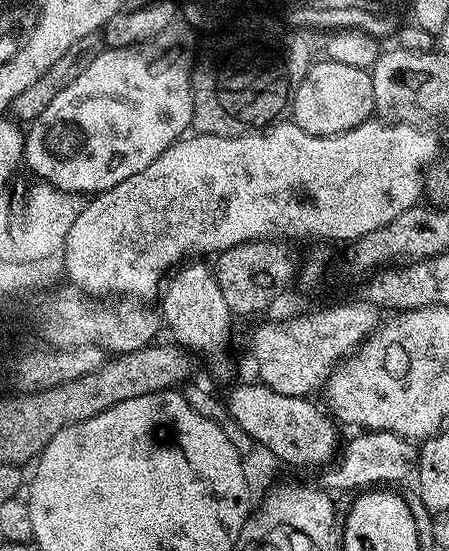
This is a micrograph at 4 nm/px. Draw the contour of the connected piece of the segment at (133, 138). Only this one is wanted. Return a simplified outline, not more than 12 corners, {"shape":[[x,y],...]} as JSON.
{"shape":[[191,38],[103,49],[23,162],[97,195],[192,129]]}

